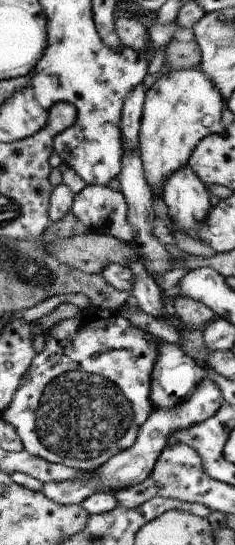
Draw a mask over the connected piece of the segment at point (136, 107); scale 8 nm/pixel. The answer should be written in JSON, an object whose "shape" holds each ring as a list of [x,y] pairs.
{"shape":[[[139,85],[134,89],[134,93],[128,98],[123,108],[122,131],[123,143],[127,142],[127,147],[131,151],[138,149],[139,130],[142,120],[142,113],[147,87]]]}

